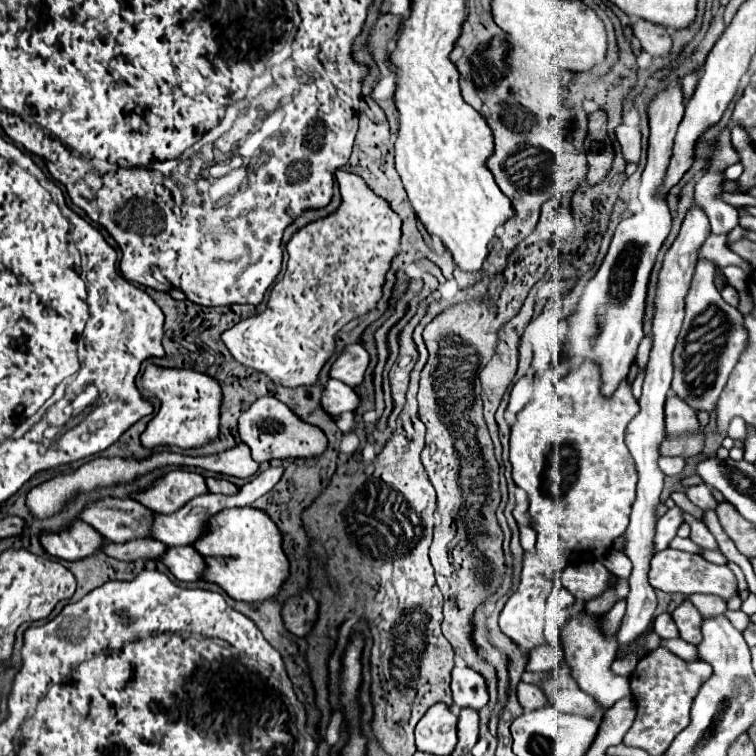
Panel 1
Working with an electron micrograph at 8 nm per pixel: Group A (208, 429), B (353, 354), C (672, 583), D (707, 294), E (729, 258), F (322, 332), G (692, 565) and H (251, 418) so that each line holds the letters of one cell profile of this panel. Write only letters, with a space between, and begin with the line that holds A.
A
B
C G
D
E
F
H

